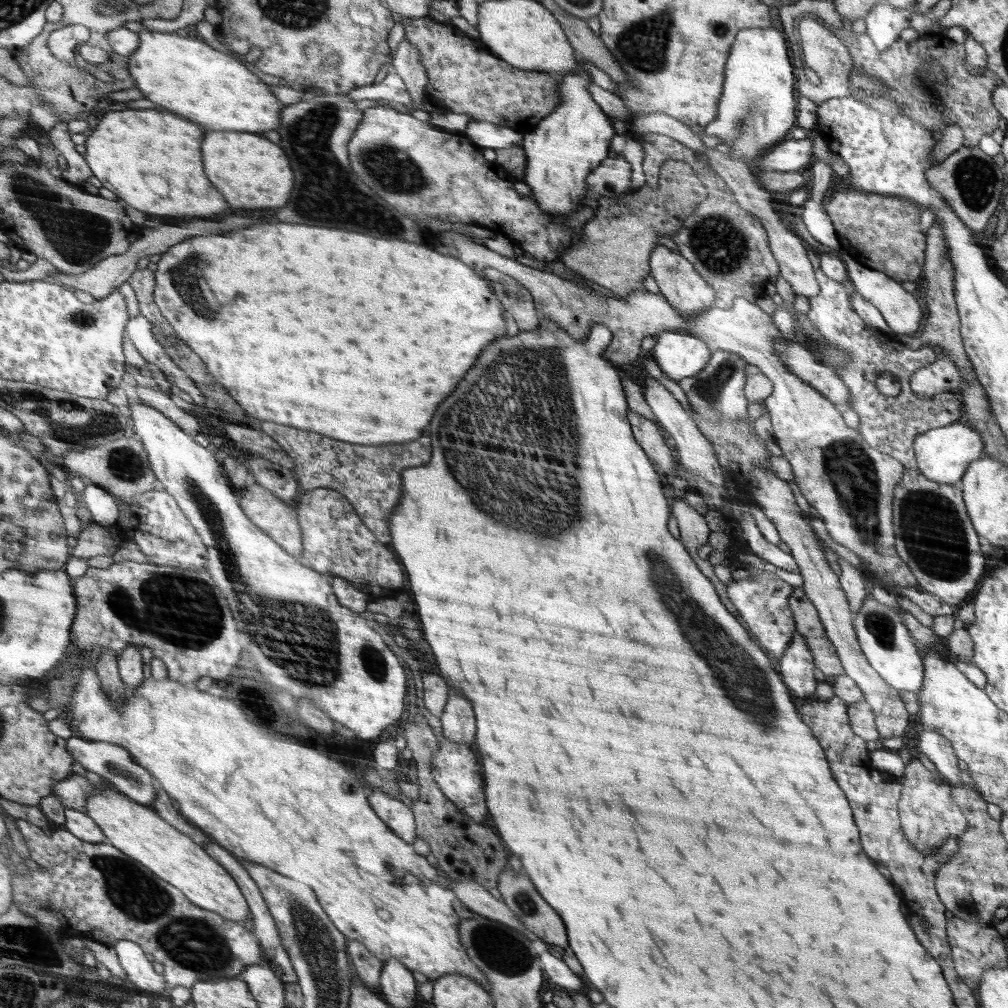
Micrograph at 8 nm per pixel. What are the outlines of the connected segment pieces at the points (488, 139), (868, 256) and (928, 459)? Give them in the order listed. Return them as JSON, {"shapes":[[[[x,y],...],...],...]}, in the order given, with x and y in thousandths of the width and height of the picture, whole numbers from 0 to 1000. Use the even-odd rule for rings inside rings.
{"shapes":[[[[465,121],[459,133],[463,133],[466,139],[472,140],[478,148],[490,149],[506,147],[509,143],[519,143],[520,137],[519,132],[484,121]]],[[[840,188],[826,192],[818,209],[830,230],[832,246],[845,252],[859,266],[872,267],[885,278],[909,280],[917,262],[917,234],[913,230],[913,206],[897,195]]],[[[950,418],[913,432],[908,436],[907,445],[913,469],[927,478],[946,481],[952,479],[962,461],[972,455],[978,441],[975,433],[964,422]]]]}

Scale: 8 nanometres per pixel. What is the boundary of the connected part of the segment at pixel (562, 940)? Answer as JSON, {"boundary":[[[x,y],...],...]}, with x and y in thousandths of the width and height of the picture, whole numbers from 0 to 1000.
{"boundary":[[[508,860],[500,862],[500,869],[496,869],[493,882],[497,885],[500,897],[516,911],[526,925],[540,935],[563,940],[563,920],[558,910],[538,890],[531,880],[531,876],[521,865],[512,865]]]}

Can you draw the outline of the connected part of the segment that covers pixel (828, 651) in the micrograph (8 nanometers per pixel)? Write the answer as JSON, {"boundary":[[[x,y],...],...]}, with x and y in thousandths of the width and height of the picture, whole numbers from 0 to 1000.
{"boundary":[[[787,582],[782,601],[787,607],[789,625],[798,632],[809,662],[815,665],[819,672],[837,670],[838,665],[832,654],[831,645],[820,631],[812,604],[806,600],[805,592],[795,582]]]}

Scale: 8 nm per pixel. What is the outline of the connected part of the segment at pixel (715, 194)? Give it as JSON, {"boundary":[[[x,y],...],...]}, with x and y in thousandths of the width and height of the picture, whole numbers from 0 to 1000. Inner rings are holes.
{"boundary":[[[625,121],[625,131],[623,132],[633,143],[638,145],[640,151],[638,159],[638,170],[641,176],[641,184],[647,187],[652,186],[654,179],[654,167],[658,161],[663,158],[677,159],[686,164],[686,167],[691,172],[691,175],[697,183],[701,186],[703,196],[697,199],[690,208],[678,221],[676,228],[667,234],[667,238],[673,244],[675,252],[686,259],[688,265],[693,269],[694,274],[707,287],[709,287],[709,304],[712,306],[721,307],[728,304],[730,296],[739,296],[747,301],[760,292],[760,284],[762,280],[768,280],[766,276],[772,274],[772,259],[767,255],[765,246],[761,239],[761,230],[758,228],[756,221],[752,215],[748,215],[741,207],[738,207],[733,202],[729,191],[725,189],[724,186],[708,171],[704,165],[703,159],[694,151],[687,149],[679,142],[673,141],[669,138],[664,138],[657,133],[642,131],[641,133],[632,133],[628,131],[628,125]]]}

